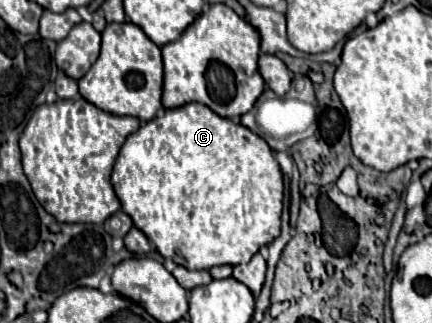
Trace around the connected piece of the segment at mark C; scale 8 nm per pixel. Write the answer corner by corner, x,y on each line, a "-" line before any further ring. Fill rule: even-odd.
203,103
161,109
155,119
131,133
115,161
111,183
133,225
147,235
165,259
173,259
187,269
247,263
261,245
271,243
281,231
283,175
273,151
259,135
215,115

